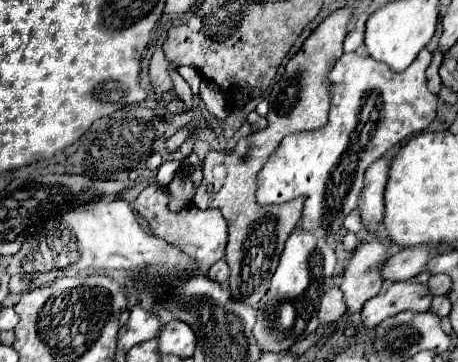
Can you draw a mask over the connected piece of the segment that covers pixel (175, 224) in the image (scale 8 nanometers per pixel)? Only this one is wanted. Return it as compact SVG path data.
M151 184L147 186L137 200L133 202L135 210L143 216L143 220L147 220L151 232L177 246L181 252L185 252L195 264L197 264L197 272L199 274L207 274L209 268L221 260L225 256L225 244L227 244L227 220L223 218L223 214L217 208L211 210L199 210L195 204L187 204L183 210L179 212L171 212L169 210L169 194L165 188Z

